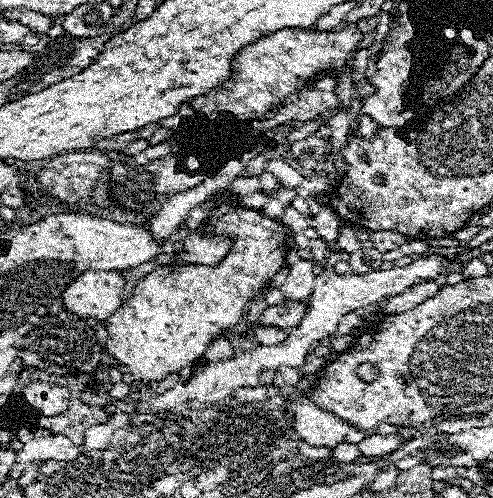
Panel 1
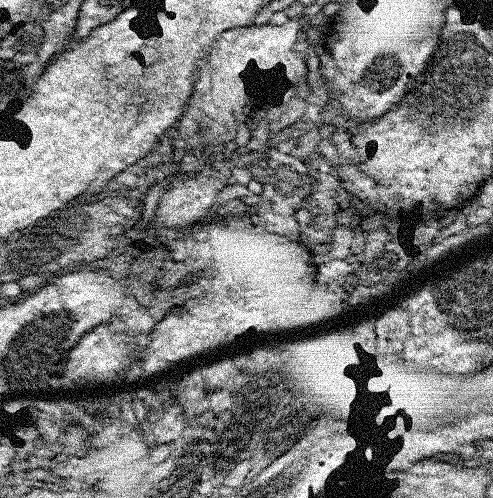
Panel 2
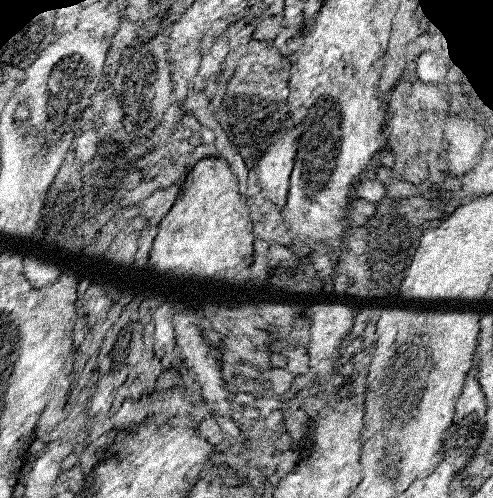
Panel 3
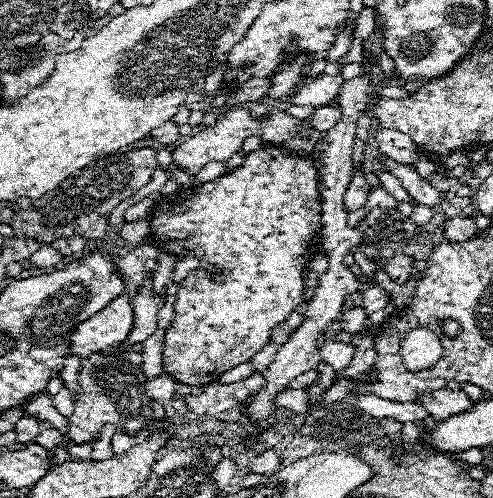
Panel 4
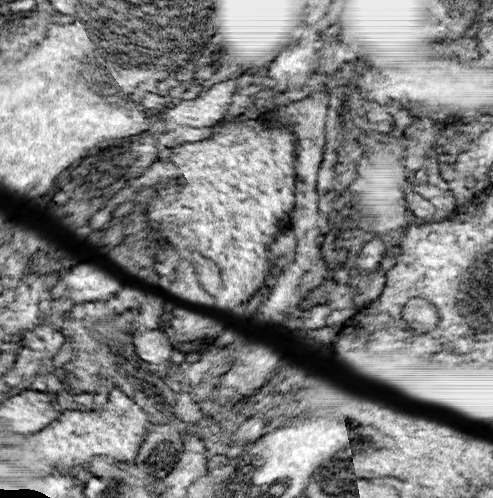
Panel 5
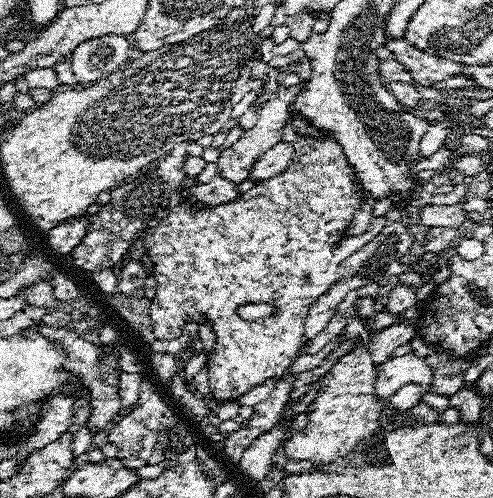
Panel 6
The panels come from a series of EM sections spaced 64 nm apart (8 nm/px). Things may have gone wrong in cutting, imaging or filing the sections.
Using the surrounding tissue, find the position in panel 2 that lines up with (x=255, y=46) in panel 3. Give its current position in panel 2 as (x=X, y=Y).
(x=55, y=445)

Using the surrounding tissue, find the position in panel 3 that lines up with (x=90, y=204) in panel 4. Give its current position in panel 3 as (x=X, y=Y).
(x=376, y=256)

